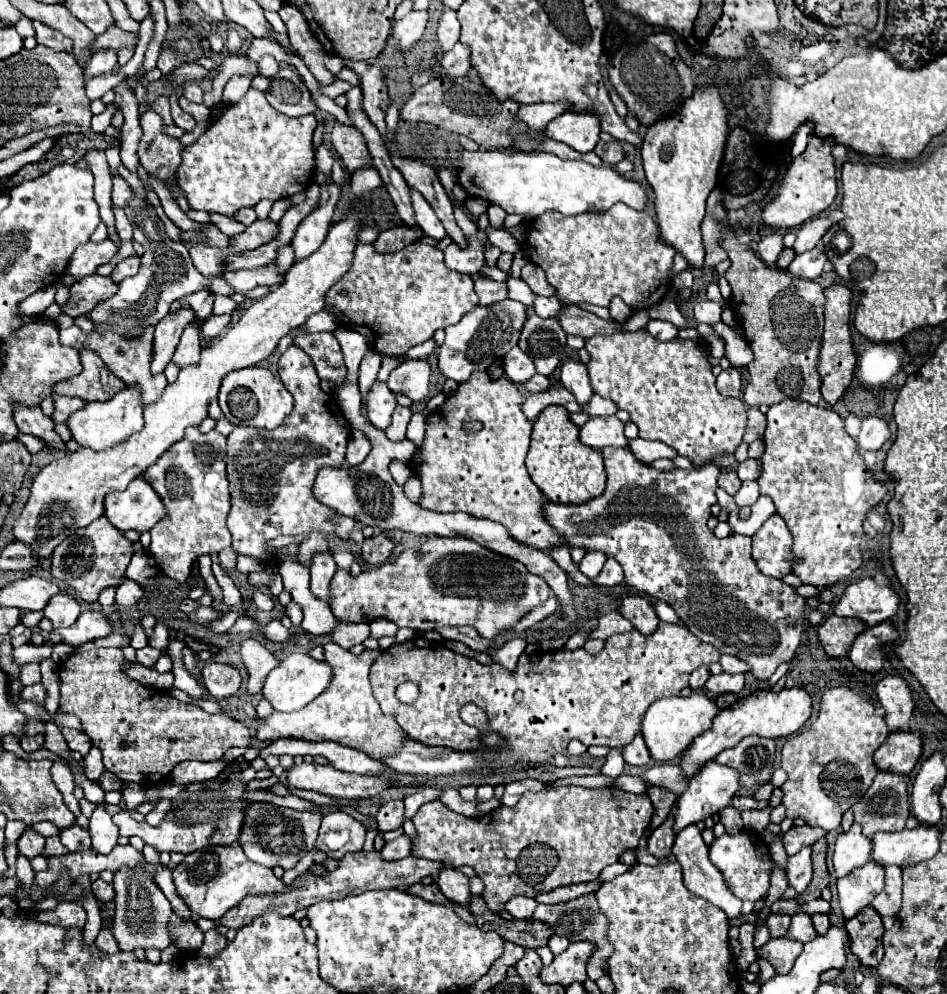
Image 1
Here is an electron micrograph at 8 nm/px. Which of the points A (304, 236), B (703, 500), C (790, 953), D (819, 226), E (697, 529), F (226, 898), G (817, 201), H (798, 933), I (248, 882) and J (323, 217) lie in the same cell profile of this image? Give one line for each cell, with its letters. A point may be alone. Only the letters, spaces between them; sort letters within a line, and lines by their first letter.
A J
B E
C
D
F I
G
H

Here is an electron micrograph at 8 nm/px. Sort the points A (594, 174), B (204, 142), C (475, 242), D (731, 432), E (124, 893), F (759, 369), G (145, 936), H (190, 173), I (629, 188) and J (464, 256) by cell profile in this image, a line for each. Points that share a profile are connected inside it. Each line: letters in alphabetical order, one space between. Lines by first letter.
A I
B H
C J
D
E G
F

